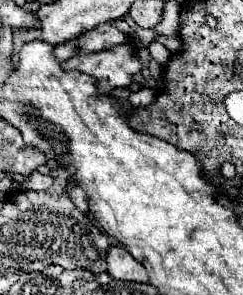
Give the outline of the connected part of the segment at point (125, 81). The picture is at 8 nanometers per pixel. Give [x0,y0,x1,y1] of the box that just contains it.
[61,46,141,94]

